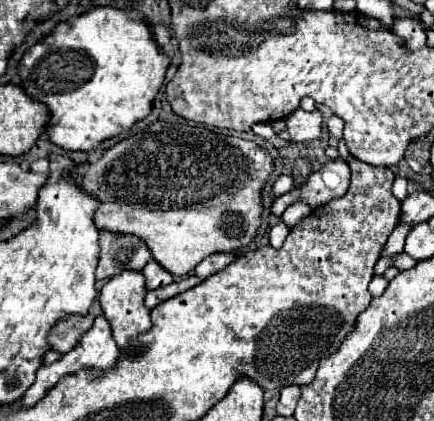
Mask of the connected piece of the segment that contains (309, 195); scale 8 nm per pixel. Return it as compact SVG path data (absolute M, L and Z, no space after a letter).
M335 159L323 165L319 171L311 173L311 179L299 187L299 191L287 191L281 195L273 205L271 213L281 217L283 211L297 199L307 201L311 207L319 207L323 203L329 203L331 199L343 197L349 187L349 167L345 159Z

